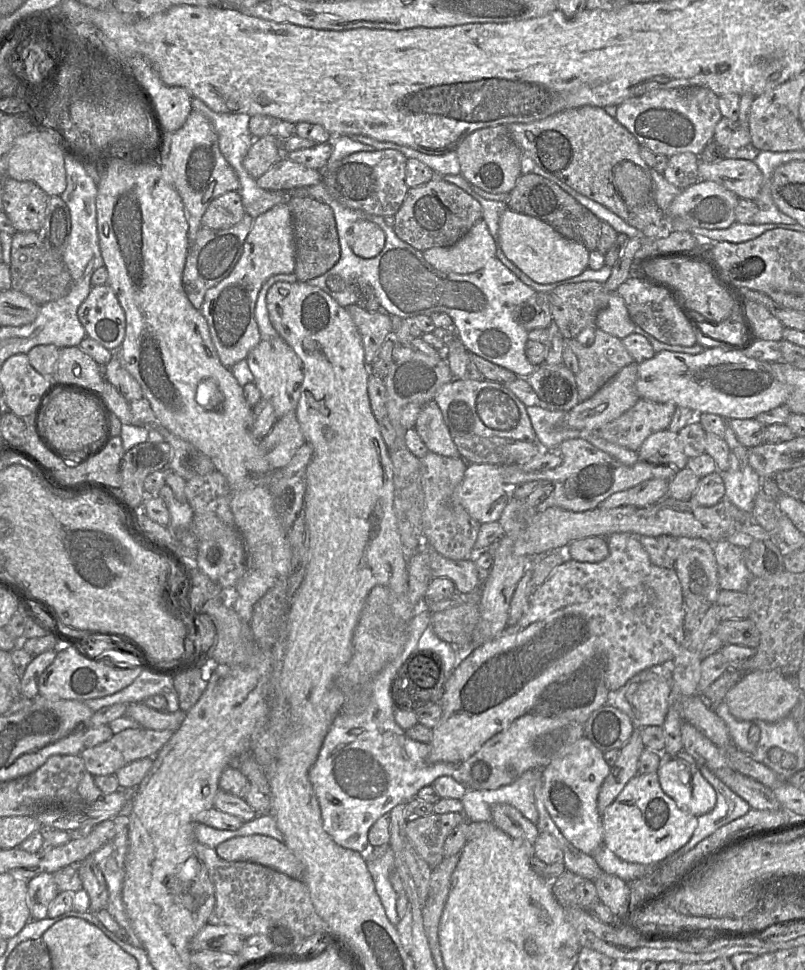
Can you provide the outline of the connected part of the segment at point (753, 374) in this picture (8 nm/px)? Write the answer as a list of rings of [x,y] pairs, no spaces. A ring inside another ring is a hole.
[[[721,348],[705,349],[702,353],[695,355],[686,353],[676,353],[670,351],[661,351],[659,353],[655,353],[653,358],[638,364],[636,390],[639,395],[639,398],[643,398],[657,403],[666,403],[666,402],[673,403],[676,406],[692,410],[694,413],[696,413],[696,415],[700,413],[716,414],[721,416],[725,420],[754,419],[763,412],[767,412],[778,406],[784,405],[789,397],[788,387],[784,383],[778,380],[778,378],[776,377],[775,373],[772,370],[770,362],[764,362],[753,358],[749,358],[745,356],[741,351],[725,351]]]

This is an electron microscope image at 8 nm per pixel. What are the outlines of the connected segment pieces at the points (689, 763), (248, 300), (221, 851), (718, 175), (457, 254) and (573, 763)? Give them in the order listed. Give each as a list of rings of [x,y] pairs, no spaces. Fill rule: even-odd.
[[[684,750],[674,755],[660,752],[656,773],[663,792],[684,811],[698,817],[715,807],[714,788],[702,776],[696,761]]]
[[[278,204],[254,219],[234,269],[205,294],[200,311],[208,323],[212,342],[223,366],[231,368],[245,360],[262,340],[255,319],[259,291],[271,276],[294,273],[295,262],[291,212],[288,204]]]
[[[263,835],[242,836],[219,844],[217,855],[229,862],[253,862],[294,879],[302,879],[303,865],[284,844]]]
[[[730,158],[712,163],[699,161],[697,172],[700,180],[714,182],[740,199],[752,201],[757,198],[763,182],[761,171],[750,160]]]
[[[482,219],[452,246],[433,247],[422,251],[424,259],[437,270],[457,274],[470,274],[482,269],[487,262],[496,257],[496,243]]]
[[[585,735],[572,745],[564,748],[558,757],[542,769],[545,808],[565,838],[577,849],[588,855],[592,855],[604,843],[602,817],[597,807],[597,800],[601,785],[610,770],[611,767],[606,763],[603,752]]]

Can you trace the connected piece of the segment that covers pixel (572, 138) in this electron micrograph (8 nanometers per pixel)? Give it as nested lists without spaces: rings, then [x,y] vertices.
[[[587,105],[565,110],[539,121],[534,121],[531,123],[513,123],[507,127],[512,138],[519,145],[522,152],[529,155],[535,161],[537,166],[552,173],[580,194],[611,210],[613,213],[621,217],[626,223],[638,229],[645,239],[665,238],[668,237],[668,235],[672,232],[669,229],[667,230],[667,218],[655,201],[655,184],[650,175],[650,168],[640,156],[639,142],[622,124],[616,120],[616,118],[610,116],[604,108]]]

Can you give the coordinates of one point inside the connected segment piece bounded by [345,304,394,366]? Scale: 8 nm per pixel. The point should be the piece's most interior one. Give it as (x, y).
(374, 327)

